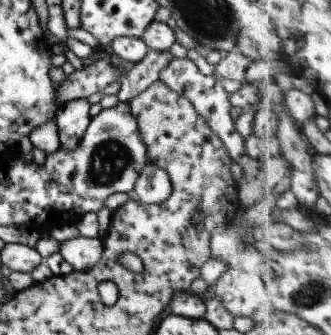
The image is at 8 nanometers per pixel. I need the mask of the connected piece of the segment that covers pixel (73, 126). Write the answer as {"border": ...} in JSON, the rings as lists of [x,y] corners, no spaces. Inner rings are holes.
{"border":[[[75,99],[61,105],[56,112],[56,123],[61,142],[61,148],[74,150],[80,144],[87,126],[90,124],[90,104],[86,99]]]}

